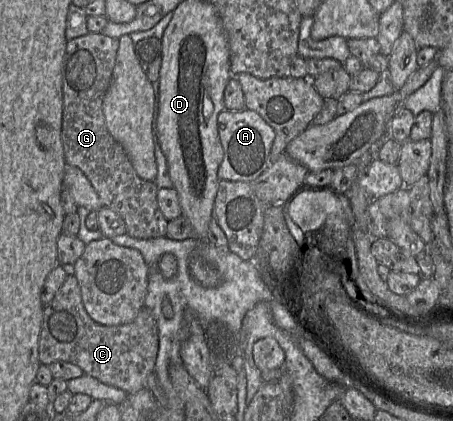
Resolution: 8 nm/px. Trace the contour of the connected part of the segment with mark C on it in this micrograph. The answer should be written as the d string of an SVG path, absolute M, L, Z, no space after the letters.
M74 275L67 276L52 302L44 307L38 342L38 357L43 365L49 366L57 361L70 362L79 366L84 374L127 394L134 394L145 389L148 376L155 373L158 349L157 324L147 308L143 306L137 317L128 324L98 324L83 306L81 290Z

